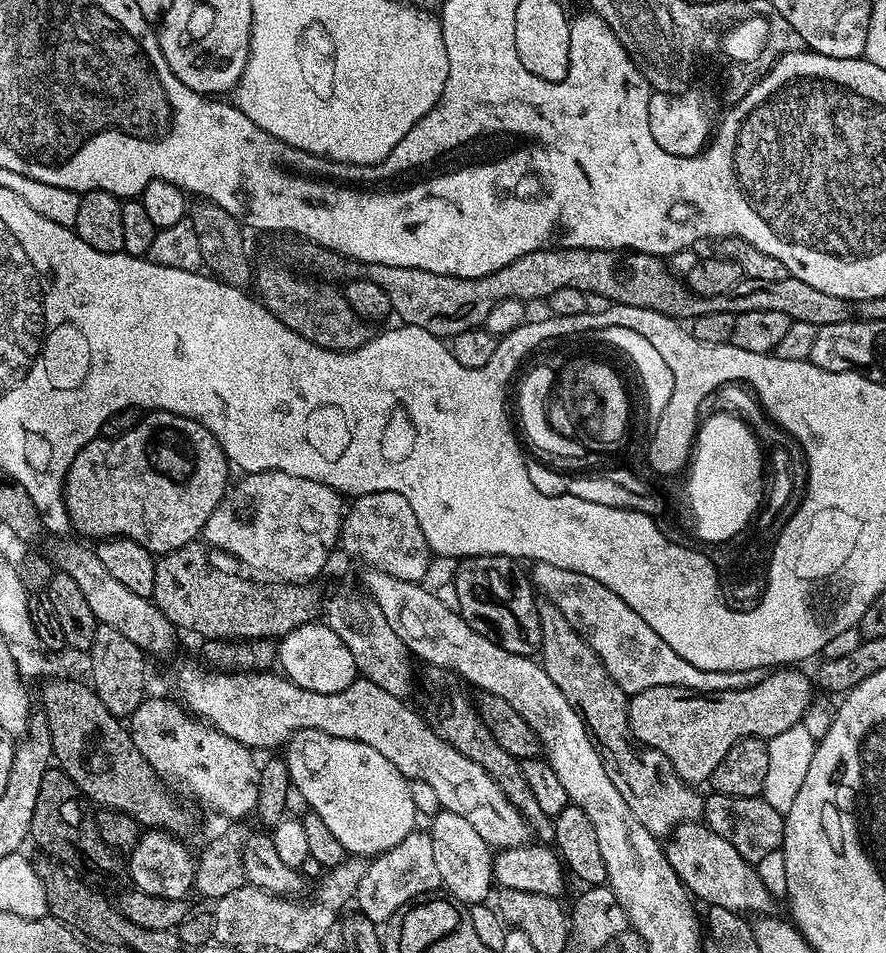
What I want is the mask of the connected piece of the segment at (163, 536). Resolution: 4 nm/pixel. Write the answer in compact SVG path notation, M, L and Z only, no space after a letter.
M152 410L128 432L122 433L121 436L94 439L76 455L64 479L64 505L68 508L71 527L77 528L84 536L96 536L95 538L127 536L128 539L138 542L147 552L153 554L173 552L193 543L203 533L210 514L214 514L214 510L225 503L224 491L228 488L228 471L230 471L228 457L224 455L222 446L216 441L214 434L210 434L210 430L206 426L173 412Z

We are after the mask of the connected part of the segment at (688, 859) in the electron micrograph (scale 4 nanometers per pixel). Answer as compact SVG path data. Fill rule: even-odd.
M699 823L680 824L671 833L666 844L668 864L676 872L676 878L697 901L705 900L705 905L717 904L731 912L768 914L774 905L770 890L762 884L756 872L756 865L746 862L726 838L714 834L707 826ZM672 840L672 841L671 841ZM696 896L697 897L696 897Z

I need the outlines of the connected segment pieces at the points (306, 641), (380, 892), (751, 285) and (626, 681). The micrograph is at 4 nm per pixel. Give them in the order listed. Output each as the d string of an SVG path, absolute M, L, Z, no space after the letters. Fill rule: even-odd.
M313 622L302 624L292 632L288 632L282 637L278 644L278 664L283 675L289 680L293 680L300 688L314 690L318 694L334 694L338 690L346 690L358 678L354 654L330 630L327 623Z
M415 830L388 852L376 856L369 863L366 874L354 897L359 915L370 918L378 926L407 909L417 898L432 894L441 887L437 863L434 862L433 843L427 831ZM423 892L428 892L424 893ZM397 911L397 912L396 912ZM396 912L396 913L395 913Z
M551 247L526 254L510 262L510 266L502 266L502 270L482 278L458 278L410 266L385 264L363 265L362 276L363 279L378 282L378 286L382 286L386 298L390 298L393 313L397 317L400 315L399 319L403 323L430 330L430 334L441 338L451 338L462 334L462 330L481 327L490 310L494 310L494 306L498 306L498 302L506 298L544 302L554 294L554 290L563 288L577 288L593 297L605 296L608 300L617 300L617 305L620 306L629 304L635 308L652 308L673 318L684 315L687 317L689 312L692 316L701 316L707 312L779 310L792 321L810 322L816 328L825 328L838 322L846 322L854 312L853 305L838 298L838 294L826 294L793 276L787 276L778 282L741 278L731 292L722 296L691 296L685 281L675 280L664 264L667 263L661 257L645 252L614 248Z
M536 562L531 565L530 579L535 591L547 603L555 606L564 615L566 622L582 634L582 638L598 654L598 658L606 666L610 678L626 694L635 694L642 690L650 690L654 686L680 685L695 692L729 692L730 690L746 690L750 686L758 686L766 675L765 669L742 670L741 672L711 672L698 670L698 666L690 666L682 654L670 650L654 630L614 590L602 586L594 578L586 574L578 574L574 570L566 570L562 566Z

